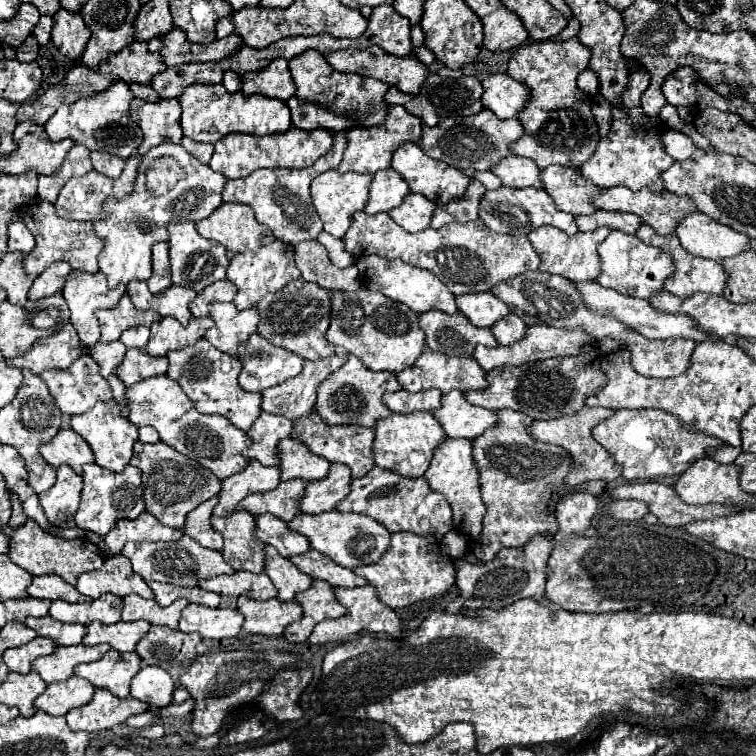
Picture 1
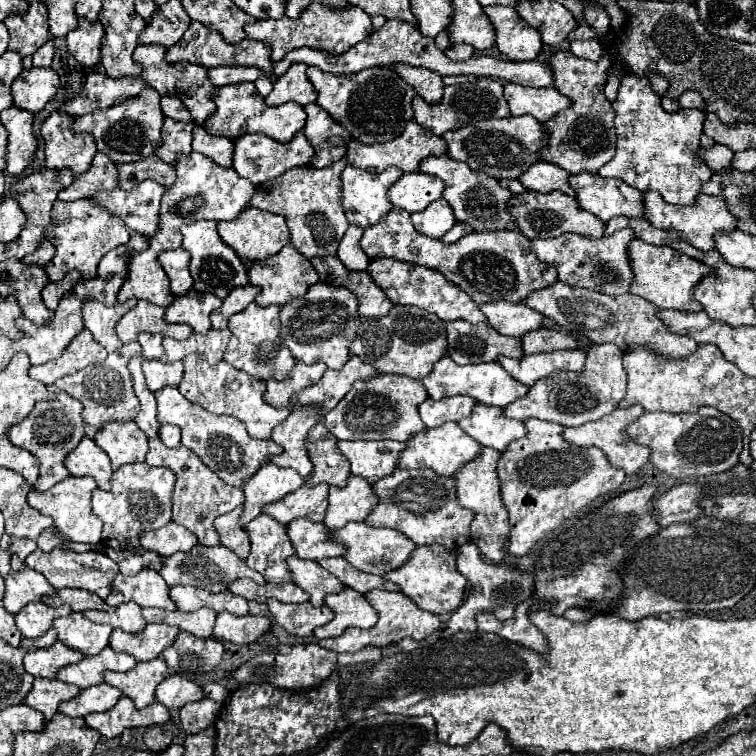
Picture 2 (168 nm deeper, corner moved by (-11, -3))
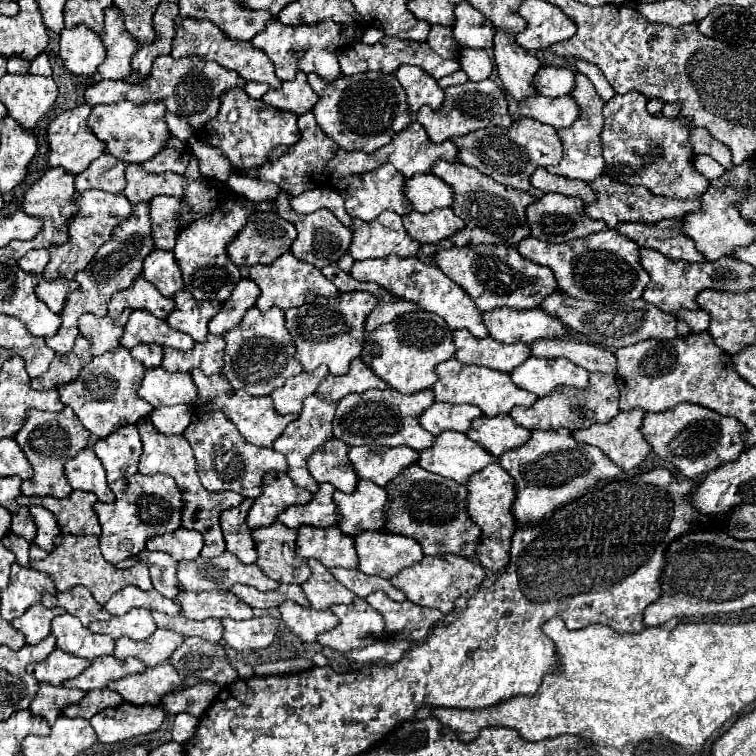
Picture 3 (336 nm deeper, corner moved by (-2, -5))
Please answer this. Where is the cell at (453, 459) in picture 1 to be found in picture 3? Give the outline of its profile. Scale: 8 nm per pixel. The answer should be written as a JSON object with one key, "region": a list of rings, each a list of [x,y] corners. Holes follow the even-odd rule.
{"region":[[[491,464],[491,468],[485,468],[483,472],[477,472],[471,478],[471,484],[467,484],[467,490],[469,490],[469,498],[467,498],[469,516],[483,530],[483,540],[477,548],[477,560],[483,568],[487,568],[491,572],[499,572],[509,562],[511,536],[517,530],[517,520],[511,512],[515,494],[517,494],[515,480],[499,464]]]}

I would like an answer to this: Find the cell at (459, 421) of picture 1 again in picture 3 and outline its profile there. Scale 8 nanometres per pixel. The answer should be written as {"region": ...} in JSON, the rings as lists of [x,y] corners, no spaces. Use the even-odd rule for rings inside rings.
{"region":[[[481,416],[475,420],[467,436],[477,444],[483,444],[483,448],[487,448],[493,456],[501,456],[511,448],[523,446],[531,436],[531,430],[515,424],[511,416]]]}

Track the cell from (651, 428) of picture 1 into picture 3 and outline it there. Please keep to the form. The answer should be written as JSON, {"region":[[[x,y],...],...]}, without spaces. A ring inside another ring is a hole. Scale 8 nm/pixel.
{"region":[[[681,402],[665,412],[647,412],[641,432],[663,460],[673,464],[673,468],[685,478],[695,480],[719,468],[721,464],[735,460],[745,450],[741,436],[743,432],[747,432],[747,428],[737,418],[721,416],[691,402]]]}

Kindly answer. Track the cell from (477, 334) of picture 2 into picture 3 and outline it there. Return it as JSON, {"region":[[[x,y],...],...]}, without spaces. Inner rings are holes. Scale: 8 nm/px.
{"region":[[[455,330],[453,342],[457,348],[455,358],[459,358],[463,364],[487,366],[507,374],[531,356],[529,344],[499,344],[491,336],[475,338],[467,330]]]}

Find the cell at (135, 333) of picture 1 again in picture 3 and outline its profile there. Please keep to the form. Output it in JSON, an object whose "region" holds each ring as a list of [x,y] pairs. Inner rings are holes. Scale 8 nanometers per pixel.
{"region":[[[141,344],[139,348],[133,348],[131,354],[135,360],[143,362],[147,368],[157,368],[163,362],[163,348],[157,344],[145,344],[145,346]]]}

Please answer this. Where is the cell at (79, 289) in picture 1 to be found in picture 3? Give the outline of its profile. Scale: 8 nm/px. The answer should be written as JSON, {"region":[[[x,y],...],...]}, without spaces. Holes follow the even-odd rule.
{"region":[[[131,310],[123,312],[121,318],[111,320],[109,316],[81,316],[79,318],[79,330],[81,336],[85,336],[91,342],[91,354],[101,356],[105,352],[115,352],[121,348],[119,340],[123,336],[123,328],[129,320]]]}

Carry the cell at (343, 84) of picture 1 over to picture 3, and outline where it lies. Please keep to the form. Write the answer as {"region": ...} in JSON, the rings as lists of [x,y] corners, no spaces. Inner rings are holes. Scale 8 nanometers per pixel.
{"region":[[[363,72],[355,76],[341,76],[335,80],[335,84],[323,84],[319,76],[309,76],[309,84],[319,96],[319,102],[313,108],[317,124],[343,150],[361,150],[371,154],[385,146],[393,134],[411,124],[405,104],[405,90],[397,82],[395,74]]]}

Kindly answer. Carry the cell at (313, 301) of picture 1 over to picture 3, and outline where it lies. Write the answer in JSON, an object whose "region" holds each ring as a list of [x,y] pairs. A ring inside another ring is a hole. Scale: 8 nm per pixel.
{"region":[[[343,292],[335,300],[319,298],[315,304],[303,304],[285,312],[287,330],[297,346],[297,360],[305,372],[313,372],[321,364],[327,364],[331,374],[345,374],[353,358],[363,350],[365,320],[373,312],[377,298],[371,292]]]}

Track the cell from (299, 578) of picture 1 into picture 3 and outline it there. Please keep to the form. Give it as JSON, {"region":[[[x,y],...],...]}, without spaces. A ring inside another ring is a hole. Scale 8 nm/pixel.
{"region":[[[307,560],[309,568],[311,568],[311,576],[309,580],[303,584],[305,596],[311,602],[311,608],[315,610],[327,610],[333,604],[351,604],[355,594],[347,588],[343,588],[343,584],[339,584],[333,574],[317,560]]]}

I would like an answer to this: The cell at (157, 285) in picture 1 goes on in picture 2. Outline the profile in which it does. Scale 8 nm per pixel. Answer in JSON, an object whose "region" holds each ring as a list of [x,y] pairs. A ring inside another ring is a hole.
{"region":[[[184,248],[160,252],[158,262],[162,264],[162,268],[166,270],[166,274],[170,278],[170,290],[174,296],[186,294],[186,290],[192,288],[192,276],[188,270],[190,258],[188,258],[188,252]]]}

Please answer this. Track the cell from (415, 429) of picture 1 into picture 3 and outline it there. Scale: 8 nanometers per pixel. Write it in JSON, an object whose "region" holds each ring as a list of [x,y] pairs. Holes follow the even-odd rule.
{"region":[[[443,432],[443,436],[435,438],[435,448],[429,448],[427,452],[419,452],[421,468],[427,468],[429,472],[435,472],[439,476],[457,480],[459,484],[467,484],[475,472],[483,470],[485,466],[489,466],[493,462],[499,462],[499,458],[491,456],[491,452],[487,452],[485,448],[481,448],[479,444],[469,440],[463,432]]]}

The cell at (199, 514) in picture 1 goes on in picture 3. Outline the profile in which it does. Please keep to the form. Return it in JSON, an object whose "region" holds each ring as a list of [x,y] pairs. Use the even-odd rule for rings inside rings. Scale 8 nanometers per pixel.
{"region":[[[245,498],[239,506],[229,508],[221,514],[221,528],[227,542],[227,550],[235,554],[243,564],[253,564],[257,560],[255,542],[251,538],[251,528],[247,526],[245,518],[253,506],[253,498]]]}

